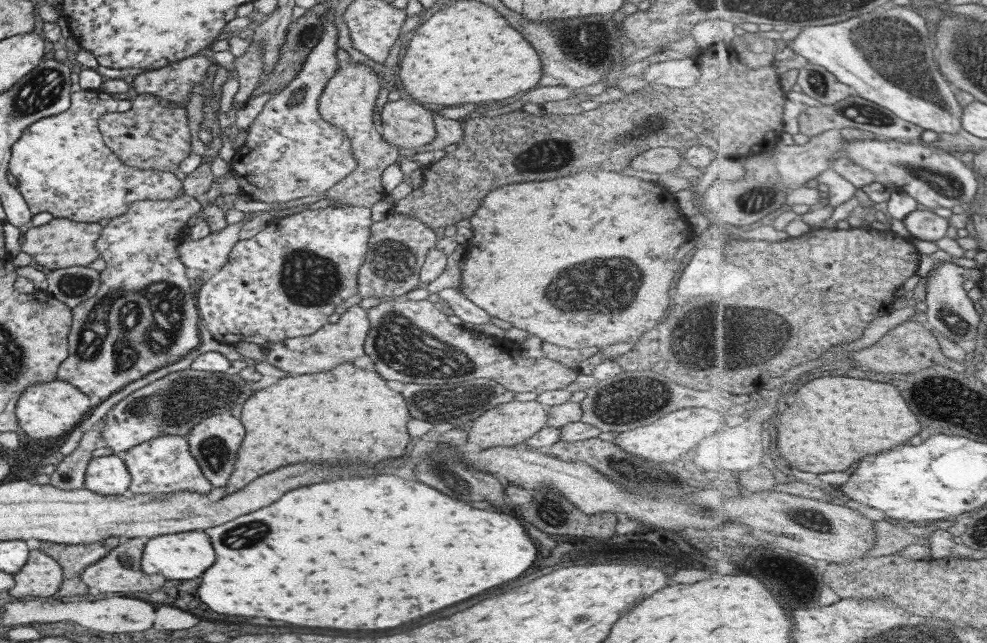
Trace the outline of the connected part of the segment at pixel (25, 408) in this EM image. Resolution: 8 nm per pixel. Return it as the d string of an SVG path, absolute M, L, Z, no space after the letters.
M55 378L51 382L36 382L28 386L17 399L14 413L18 428L31 440L59 438L70 432L93 408L86 394L79 392L71 383Z

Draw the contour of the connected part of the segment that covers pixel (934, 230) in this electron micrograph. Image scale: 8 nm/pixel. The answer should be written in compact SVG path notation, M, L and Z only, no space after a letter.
M929 209L917 210L905 218L904 225L912 238L936 242L947 236L949 222Z

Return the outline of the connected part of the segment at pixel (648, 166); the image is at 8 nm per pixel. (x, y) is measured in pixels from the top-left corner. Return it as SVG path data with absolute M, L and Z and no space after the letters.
M656 147L645 150L635 155L627 164L632 171L651 172L651 174L661 174L661 172L673 171L683 162L679 150L669 147Z

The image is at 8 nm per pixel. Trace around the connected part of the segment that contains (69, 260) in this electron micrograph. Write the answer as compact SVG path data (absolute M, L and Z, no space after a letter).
M54 218L43 226L35 226L21 233L20 250L29 254L32 264L38 268L46 268L49 271L68 268L71 266L87 267L99 253L94 249L93 243L99 237L102 223L72 222L65 218Z

